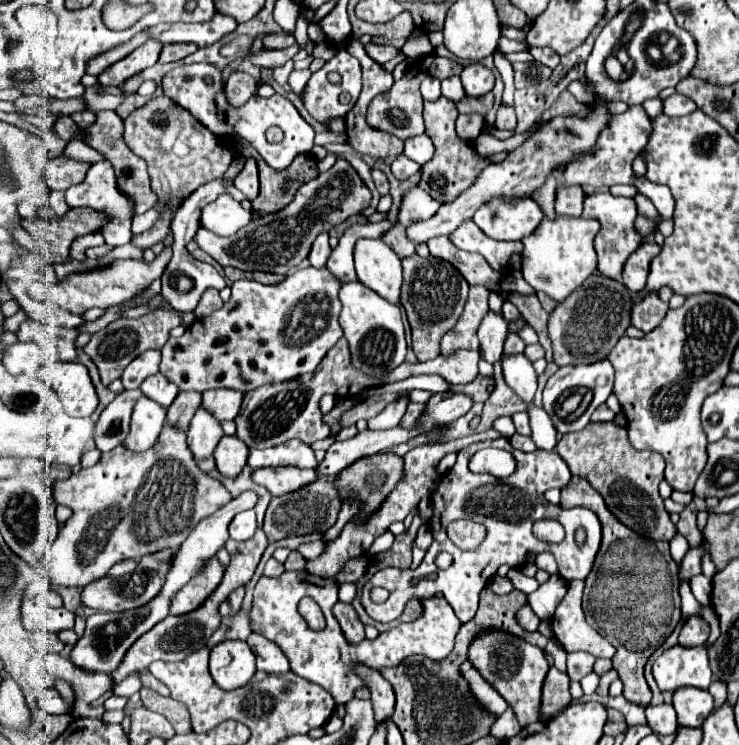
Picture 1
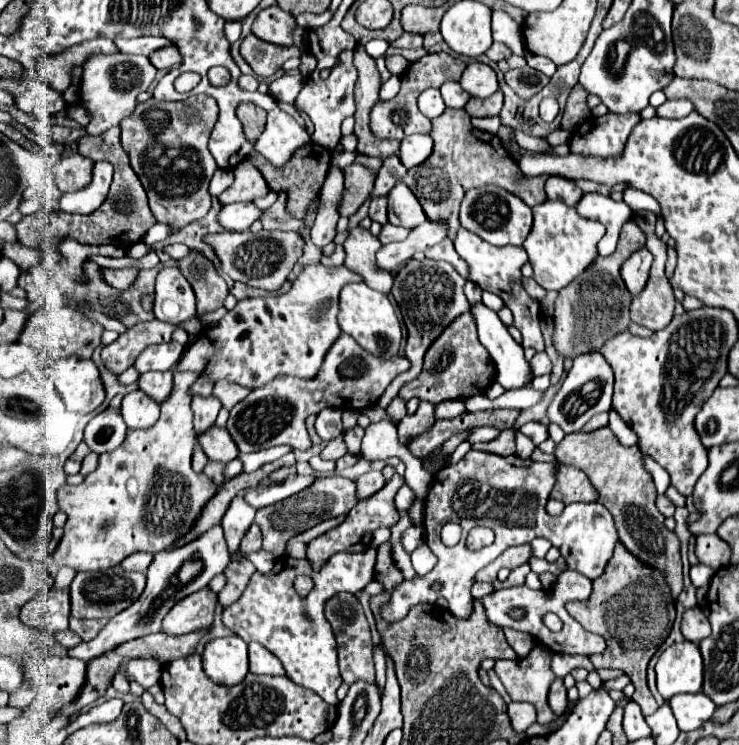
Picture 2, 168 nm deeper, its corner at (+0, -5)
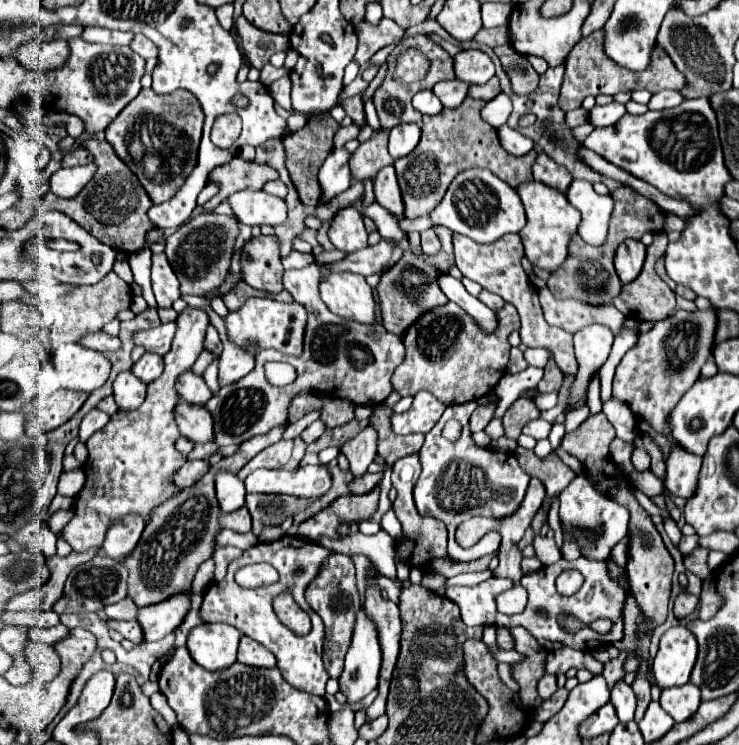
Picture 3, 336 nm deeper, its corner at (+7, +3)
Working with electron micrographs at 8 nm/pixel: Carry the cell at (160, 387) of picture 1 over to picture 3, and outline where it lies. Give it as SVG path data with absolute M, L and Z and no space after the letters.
M145 353L137 363L133 363L133 375L143 383L151 383L163 373L163 357L155 353Z

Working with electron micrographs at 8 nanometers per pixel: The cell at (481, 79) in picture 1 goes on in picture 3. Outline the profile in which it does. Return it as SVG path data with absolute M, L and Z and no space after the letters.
M469 49L455 55L455 75L469 85L483 85L495 75L495 67L483 51Z

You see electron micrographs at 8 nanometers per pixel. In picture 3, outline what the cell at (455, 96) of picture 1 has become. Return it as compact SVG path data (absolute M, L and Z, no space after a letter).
M453 79L453 81L441 81L433 87L433 93L439 97L439 101L443 103L443 107L459 107L461 101L467 97L467 89L469 85L459 81L459 79Z

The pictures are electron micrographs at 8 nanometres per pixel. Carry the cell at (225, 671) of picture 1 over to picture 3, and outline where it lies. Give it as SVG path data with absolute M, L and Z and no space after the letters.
M203 623L187 637L187 649L197 665L207 671L223 671L237 661L241 633L231 625Z

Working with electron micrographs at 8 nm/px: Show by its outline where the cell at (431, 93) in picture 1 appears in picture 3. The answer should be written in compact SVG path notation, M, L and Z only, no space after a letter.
M423 89L413 97L413 107L417 111L421 111L421 113L427 113L427 115L437 115L443 109L437 95L433 91L429 91L429 89Z

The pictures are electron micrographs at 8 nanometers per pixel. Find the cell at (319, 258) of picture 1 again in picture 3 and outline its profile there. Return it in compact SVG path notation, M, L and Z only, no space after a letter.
M345 147L331 151L331 155L325 159L323 167L319 169L319 185L321 185L319 205L331 201L335 195L343 193L351 185L349 151Z

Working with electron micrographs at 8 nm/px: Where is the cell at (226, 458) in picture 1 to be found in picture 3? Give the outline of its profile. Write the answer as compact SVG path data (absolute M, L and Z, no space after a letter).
M185 401L179 403L175 411L175 419L183 437L193 443L209 443L213 441L213 419L205 407L195 407Z

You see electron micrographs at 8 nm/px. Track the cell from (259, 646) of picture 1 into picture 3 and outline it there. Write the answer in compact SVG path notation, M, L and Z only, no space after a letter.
M241 637L237 661L243 665L251 665L251 667L277 667L275 655L271 651L267 651L261 643L257 643L249 637Z

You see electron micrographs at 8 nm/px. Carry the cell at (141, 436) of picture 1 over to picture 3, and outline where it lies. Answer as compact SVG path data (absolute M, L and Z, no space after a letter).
M123 371L117 375L113 383L113 397L121 411L135 411L145 399L145 383L139 381L131 371Z

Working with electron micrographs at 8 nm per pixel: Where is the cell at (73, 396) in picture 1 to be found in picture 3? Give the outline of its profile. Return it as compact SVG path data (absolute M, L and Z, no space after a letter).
M79 343L61 345L53 351L53 365L61 377L61 387L91 393L105 385L111 363L103 353L81 347Z

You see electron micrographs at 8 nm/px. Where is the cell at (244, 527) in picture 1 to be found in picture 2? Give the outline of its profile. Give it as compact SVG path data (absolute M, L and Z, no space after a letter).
M236 495L232 499L232 503L230 503L230 507L228 507L228 511L222 519L222 529L224 529L224 535L226 535L228 547L230 547L230 541L240 545L242 535L246 533L246 529L254 521L254 513L256 513L256 509L242 495Z

